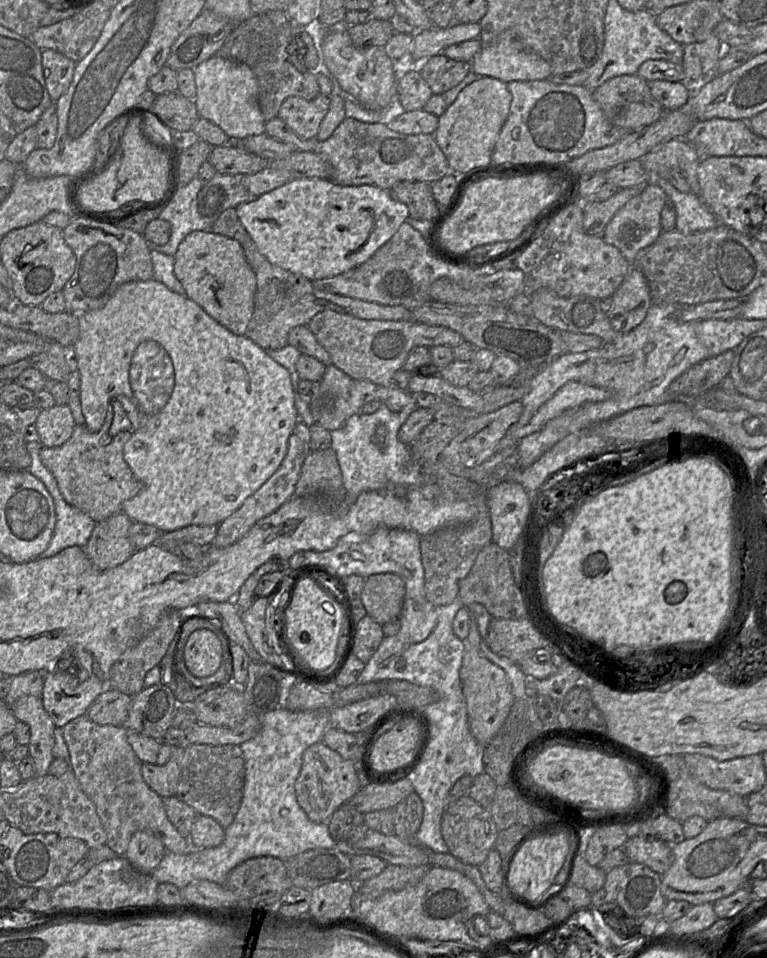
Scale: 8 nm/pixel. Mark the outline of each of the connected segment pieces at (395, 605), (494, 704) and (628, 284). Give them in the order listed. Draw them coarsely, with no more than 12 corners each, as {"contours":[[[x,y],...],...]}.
{"contours":[[[393,573],[365,579],[362,603],[381,626],[399,617],[405,584]],[[471,615],[460,679],[474,738],[486,746],[515,698],[483,655]],[[631,267],[607,316],[618,334],[639,326],[652,305],[647,280]]]}

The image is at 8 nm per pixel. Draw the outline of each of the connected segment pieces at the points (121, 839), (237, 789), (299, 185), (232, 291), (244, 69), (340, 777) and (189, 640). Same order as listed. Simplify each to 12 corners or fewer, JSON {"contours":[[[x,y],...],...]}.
{"contours":[[[83,715],[62,730],[69,768],[123,856],[147,831],[193,848],[145,783],[125,726]],[[241,745],[184,748],[175,796],[226,829],[239,810]],[[292,178],[239,204],[267,260],[310,281],[409,218],[374,185]],[[211,231],[180,243],[186,297],[245,336],[257,280],[241,244]],[[214,55],[193,70],[200,117],[231,142],[265,132],[257,80]],[[321,741],[295,782],[310,820],[327,822],[365,783],[358,762]],[[215,618],[182,627],[176,665],[195,687],[223,677],[229,641]]]}

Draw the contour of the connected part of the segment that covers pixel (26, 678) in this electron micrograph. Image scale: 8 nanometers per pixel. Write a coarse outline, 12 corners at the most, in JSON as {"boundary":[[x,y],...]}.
{"boundary":[[43,671],[11,678],[4,701],[30,728],[34,775],[48,774],[55,725],[43,707]]}

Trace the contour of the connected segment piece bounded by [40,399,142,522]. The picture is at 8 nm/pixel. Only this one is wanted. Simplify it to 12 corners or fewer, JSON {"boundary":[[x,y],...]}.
{"boundary":[[112,399],[98,432],[75,424],[41,461],[95,522],[142,488],[123,458],[133,433]]}

